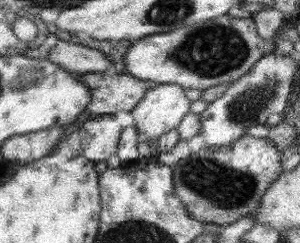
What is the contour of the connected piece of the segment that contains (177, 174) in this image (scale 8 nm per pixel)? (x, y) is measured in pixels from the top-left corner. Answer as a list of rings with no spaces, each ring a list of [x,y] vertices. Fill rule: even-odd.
[[[240,135],[227,147],[200,149],[172,165],[176,195],[197,221],[227,225],[256,211],[267,188],[281,171],[280,155],[270,141]]]

